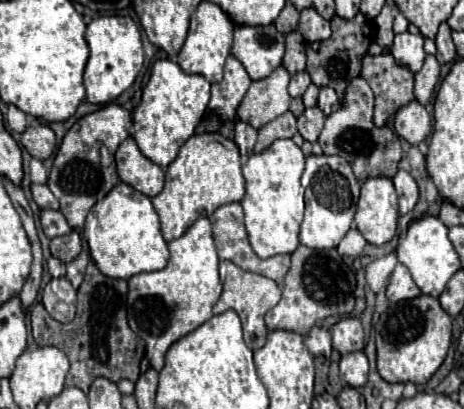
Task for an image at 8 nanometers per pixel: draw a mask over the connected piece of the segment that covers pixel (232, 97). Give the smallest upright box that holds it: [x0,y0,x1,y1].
[209,55,251,121]

